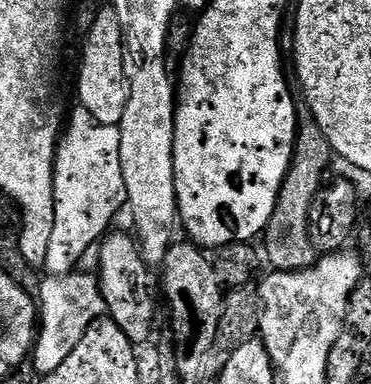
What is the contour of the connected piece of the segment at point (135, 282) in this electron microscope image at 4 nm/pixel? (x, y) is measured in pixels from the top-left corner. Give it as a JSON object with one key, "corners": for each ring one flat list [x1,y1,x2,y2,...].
{"corners":[[114,232,104,236,97,248,99,286,103,289,109,319,125,330,132,344,139,345,152,339,151,331,155,328,155,300,151,297,151,280,147,277,149,265,143,261,138,239,134,235]]}

